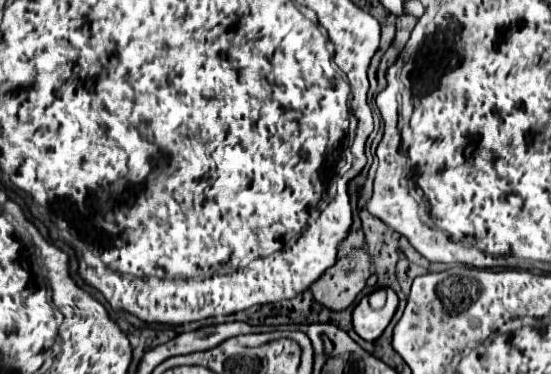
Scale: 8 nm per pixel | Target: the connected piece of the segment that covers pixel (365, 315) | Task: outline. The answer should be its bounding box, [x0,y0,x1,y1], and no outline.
[352,289,398,341]

